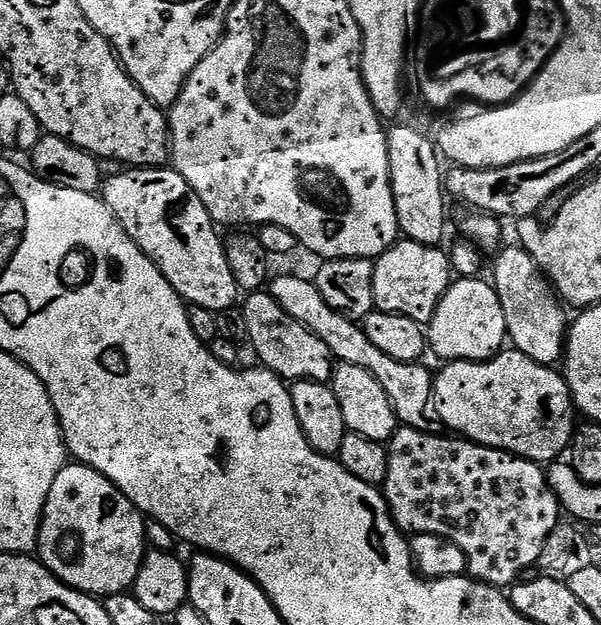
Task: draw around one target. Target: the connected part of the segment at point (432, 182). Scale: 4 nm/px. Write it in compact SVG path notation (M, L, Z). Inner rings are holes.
M408 123L393 125L388 135L388 170L391 172L392 195L395 198L395 208L398 212L400 233L407 241L426 244L427 246L440 246L443 243L444 229L448 226L448 214L444 204L444 176L438 168L440 156L435 141L420 142L417 132L419 128Z

